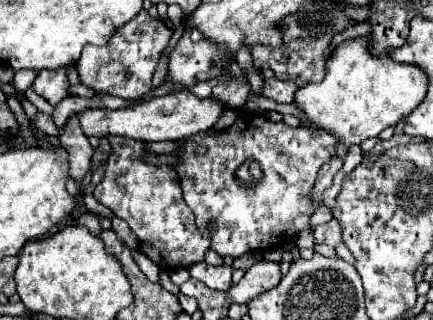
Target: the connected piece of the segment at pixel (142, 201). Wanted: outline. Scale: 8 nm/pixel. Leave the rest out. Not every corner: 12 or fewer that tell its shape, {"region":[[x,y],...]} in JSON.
{"region":[[110,137],[94,197],[158,267],[204,261],[174,169]]}

